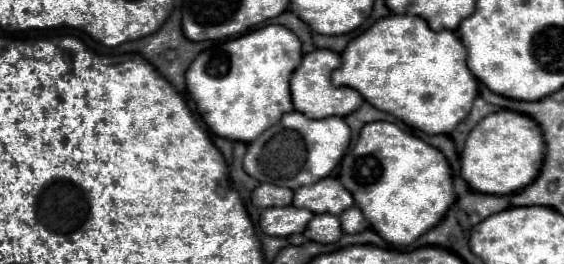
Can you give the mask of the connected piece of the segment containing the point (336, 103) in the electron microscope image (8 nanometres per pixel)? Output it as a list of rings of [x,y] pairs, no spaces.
[[[315,49],[303,57],[301,65],[295,69],[295,73],[291,77],[291,99],[293,99],[295,111],[299,111],[311,119],[323,119],[323,117],[331,117],[331,115],[345,117],[345,115],[353,113],[355,109],[359,109],[359,105],[363,103],[363,97],[359,91],[355,91],[351,87],[335,87],[331,83],[331,73],[339,65],[341,65],[341,57],[329,49]]]

